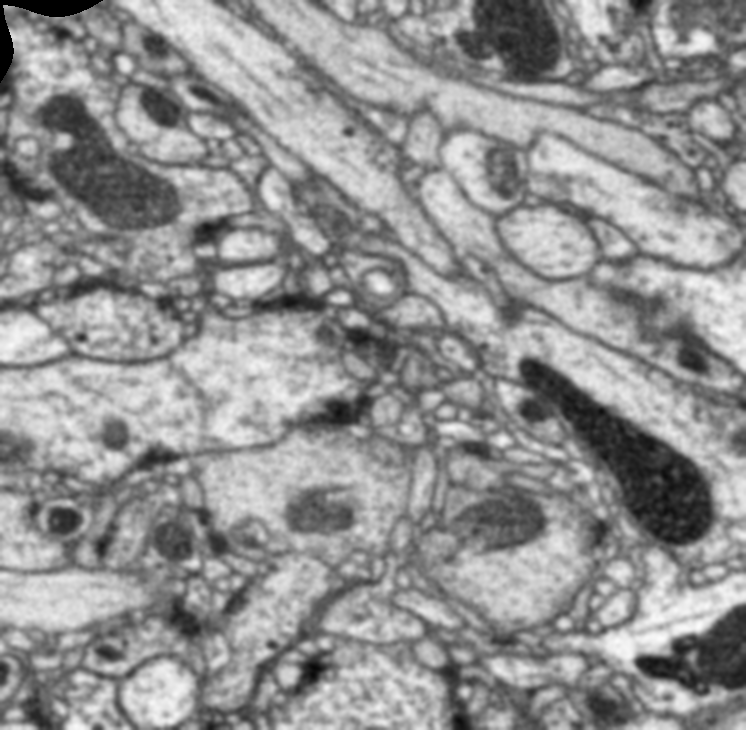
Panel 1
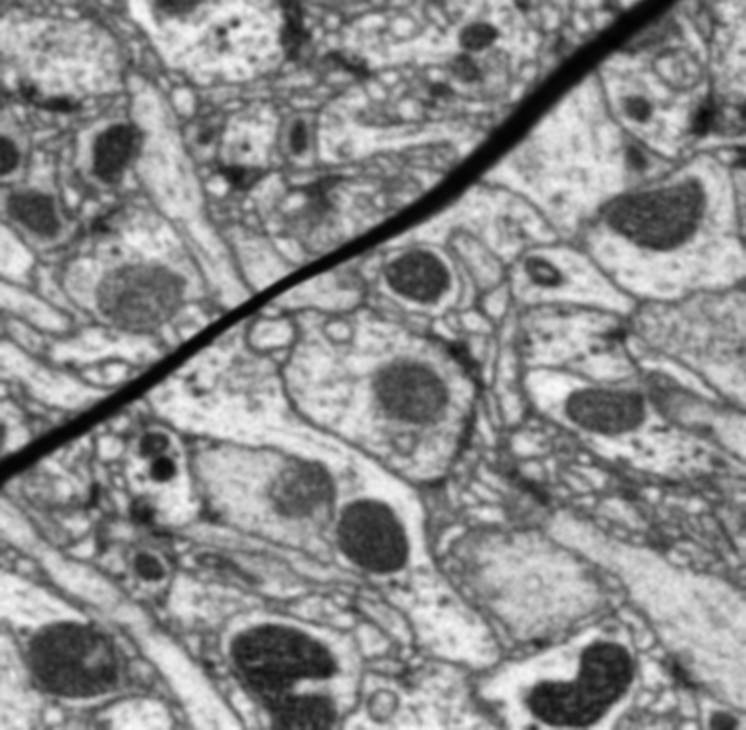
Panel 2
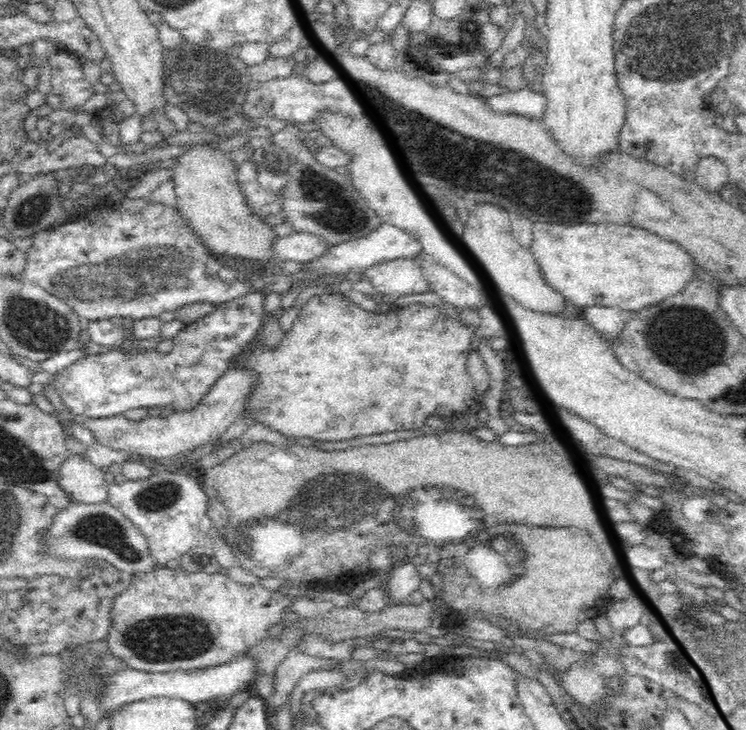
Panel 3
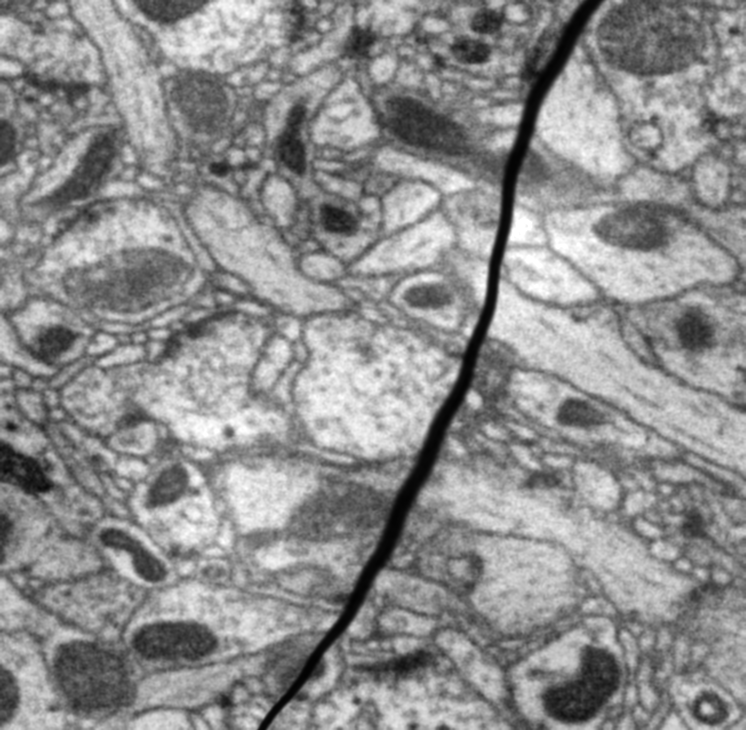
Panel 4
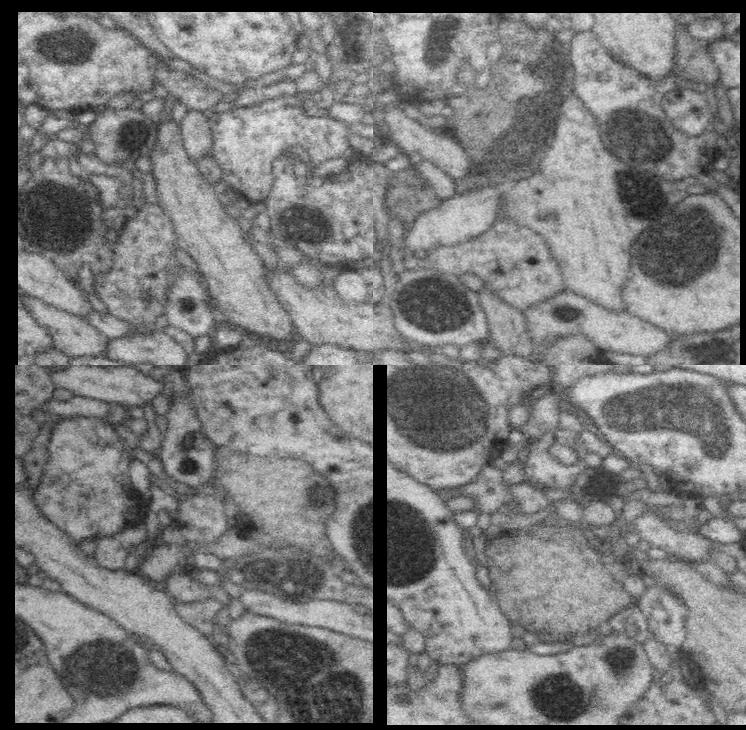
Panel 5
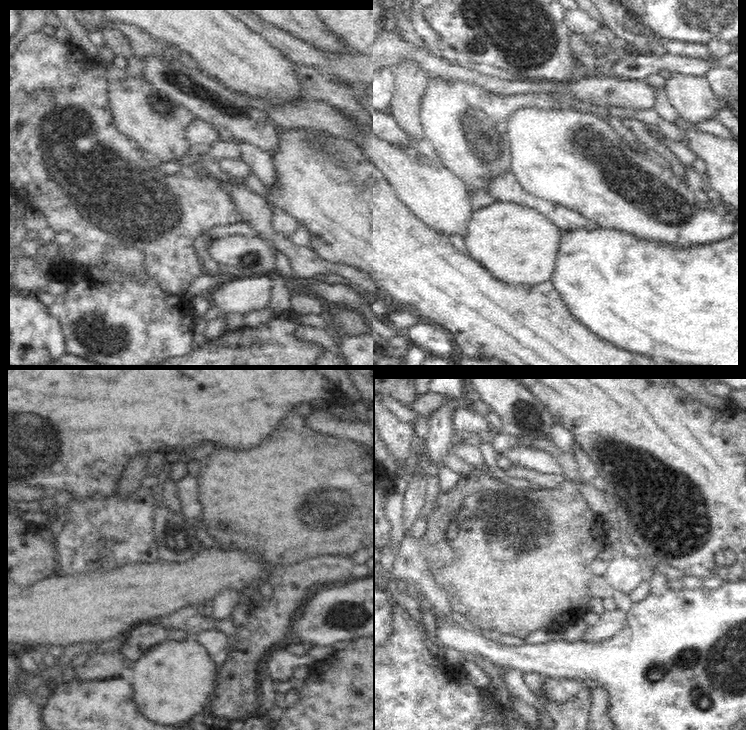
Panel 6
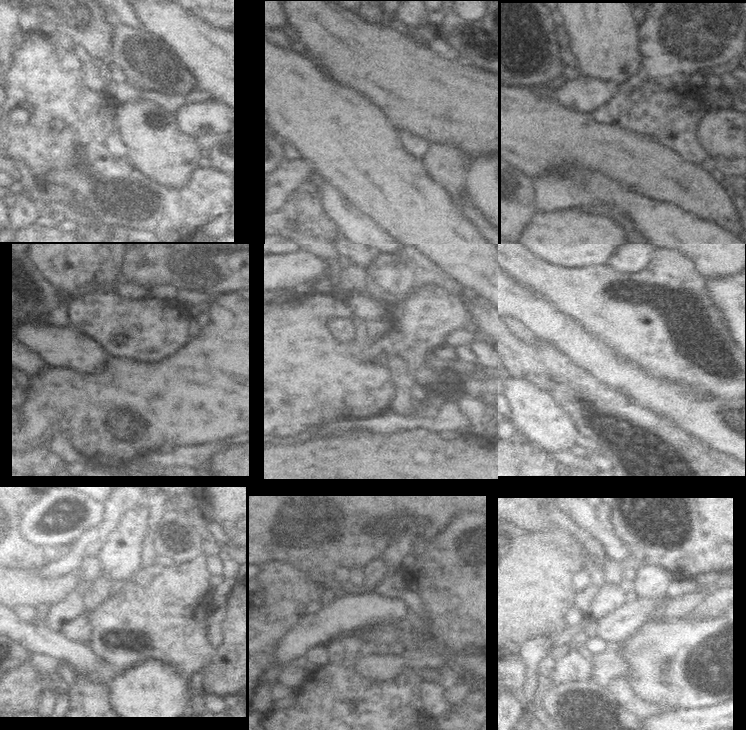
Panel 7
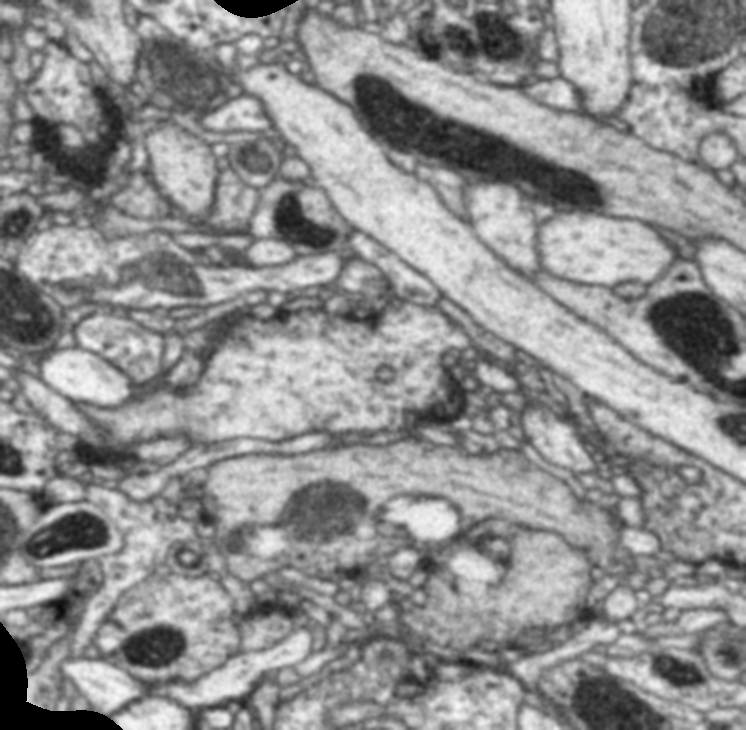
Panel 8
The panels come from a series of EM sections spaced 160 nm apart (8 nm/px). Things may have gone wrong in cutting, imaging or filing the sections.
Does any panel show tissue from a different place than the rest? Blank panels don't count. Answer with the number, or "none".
none

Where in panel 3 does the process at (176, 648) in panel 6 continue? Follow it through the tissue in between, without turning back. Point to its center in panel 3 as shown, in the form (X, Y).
(153, 727)

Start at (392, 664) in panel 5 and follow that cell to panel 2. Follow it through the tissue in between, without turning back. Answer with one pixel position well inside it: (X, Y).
(373, 644)

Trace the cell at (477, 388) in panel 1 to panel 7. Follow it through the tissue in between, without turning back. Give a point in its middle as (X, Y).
(495, 392)

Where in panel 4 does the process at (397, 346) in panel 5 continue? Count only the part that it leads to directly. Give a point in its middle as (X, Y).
(240, 244)

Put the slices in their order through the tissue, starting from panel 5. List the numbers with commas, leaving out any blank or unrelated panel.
5, 2, 4, 3, 8, 7, 1, 6

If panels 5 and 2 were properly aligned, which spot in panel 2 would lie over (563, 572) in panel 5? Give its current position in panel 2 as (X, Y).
(545, 573)

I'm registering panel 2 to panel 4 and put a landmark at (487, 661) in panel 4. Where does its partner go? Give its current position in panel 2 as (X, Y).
(502, 665)

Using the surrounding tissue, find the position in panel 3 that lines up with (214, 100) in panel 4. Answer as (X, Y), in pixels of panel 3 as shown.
(222, 90)

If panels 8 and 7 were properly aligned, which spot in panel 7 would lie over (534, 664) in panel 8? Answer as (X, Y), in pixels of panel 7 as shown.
(520, 675)

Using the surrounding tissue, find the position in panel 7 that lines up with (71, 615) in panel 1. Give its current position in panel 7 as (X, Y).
(68, 602)

